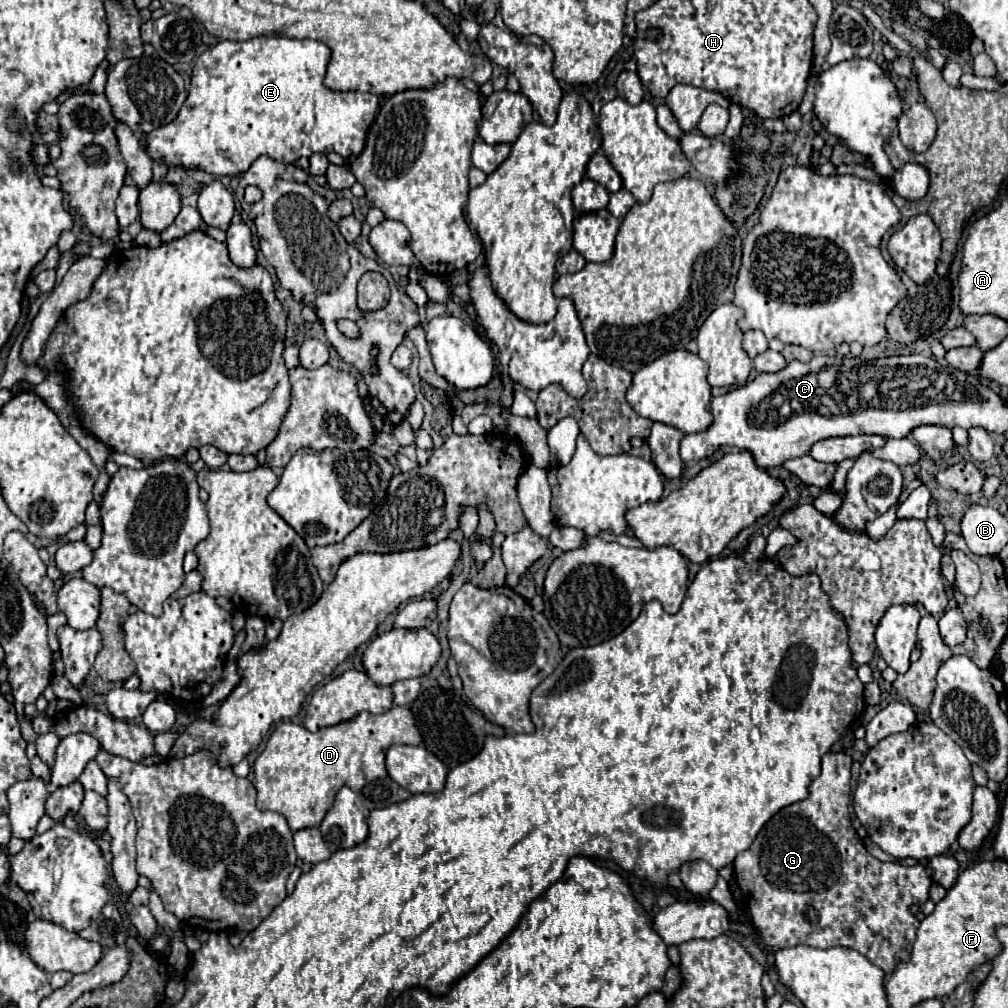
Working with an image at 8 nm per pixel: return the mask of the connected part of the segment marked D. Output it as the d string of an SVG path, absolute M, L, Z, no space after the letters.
M394 705L390 711L380 713L380 715L362 711L354 719L342 721L332 727L324 727L316 733L296 723L280 723L270 735L266 749L258 755L254 763L254 785L258 789L258 807L262 811L282 813L288 819L288 825L292 831L298 831L304 827L318 827L322 817L326 815L326 809L330 809L334 801L334 793L338 793L340 787L348 785L354 791L360 791L366 783L388 775L386 765L384 765L384 755L388 747L392 747L394 743L398 745L420 745L422 743L422 735L416 727L416 719L412 711L406 707L398 707L398 705Z

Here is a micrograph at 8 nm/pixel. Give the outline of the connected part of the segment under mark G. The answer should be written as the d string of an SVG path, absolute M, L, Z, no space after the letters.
M828 751L822 757L822 773L820 773L820 777L814 779L810 783L810 787L808 787L810 789L810 797L804 799L804 801L798 801L794 805L788 805L788 807L780 809L760 829L758 837L754 839L754 843L736 857L736 861L734 861L734 877L736 877L736 883L740 885L740 891L744 895L746 905L748 905L748 911L750 911L754 927L758 929L758 933L764 937L766 945L772 951L778 951L778 949L784 949L784 947L796 947L796 945L810 945L810 947L820 947L820 949L830 949L830 947L838 947L838 945L840 947L850 947L850 949L856 949L858 953L862 953L874 965L878 965L890 977L894 973L894 969L896 969L896 957L898 957L898 963L910 959L910 951L912 951L910 945L914 943L916 929L920 925L918 919L910 913L910 907L928 901L928 891L930 891L932 879L928 877L928 873L926 873L926 869L922 865L904 867L900 863L882 863L882 861L878 861L876 857L872 857L866 851L866 847L862 845L858 833L854 831L854 827L850 823L850 767L852 767L852 757L850 755L846 755L842 751L838 751L838 753Z

